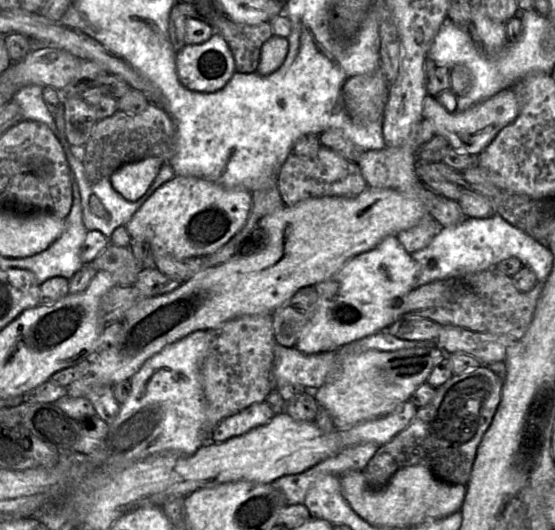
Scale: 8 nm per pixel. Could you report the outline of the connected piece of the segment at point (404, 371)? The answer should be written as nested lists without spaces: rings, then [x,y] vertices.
[[[438,346],[405,348],[396,351],[365,350],[339,354],[340,363],[314,393],[318,406],[332,417],[334,428],[349,429],[359,423],[383,417],[409,400],[414,390],[426,382],[434,366],[446,352]]]

